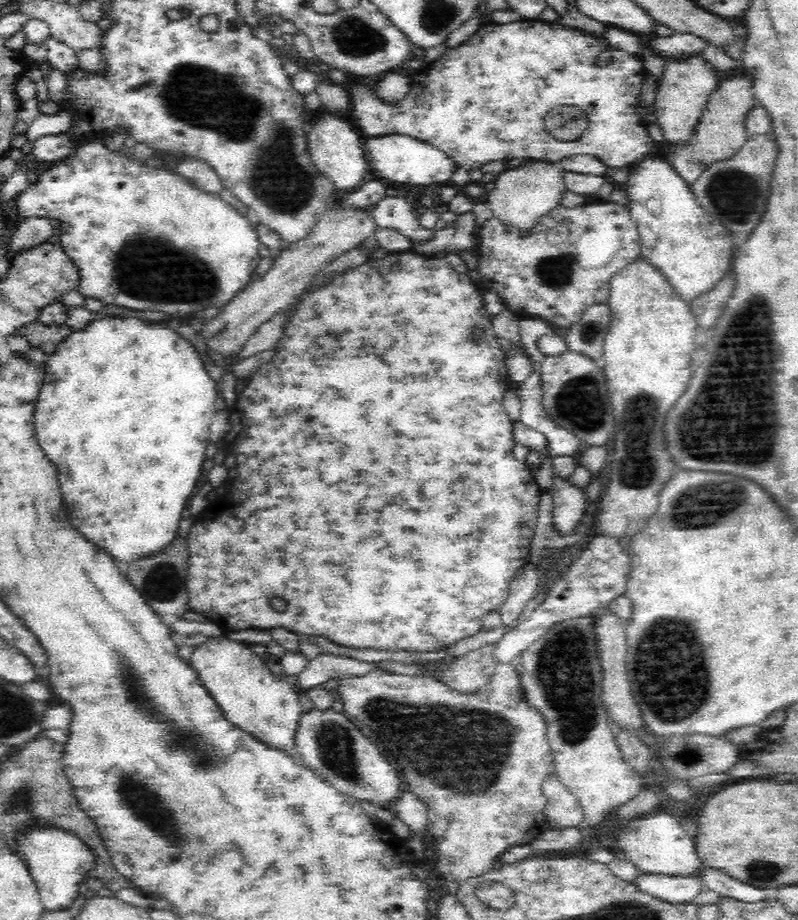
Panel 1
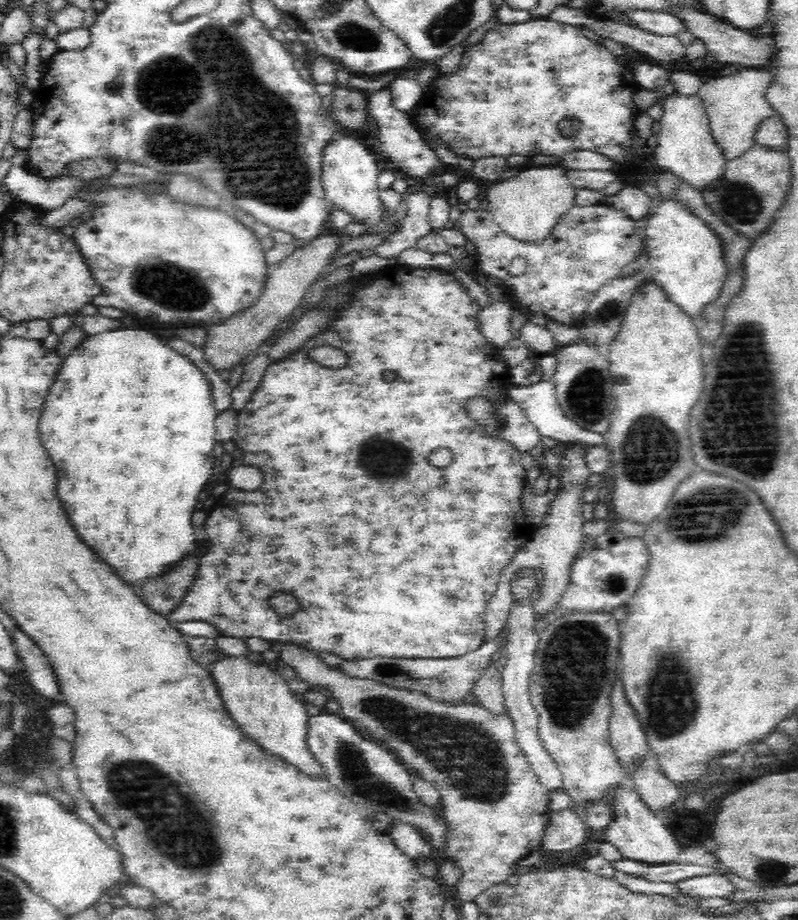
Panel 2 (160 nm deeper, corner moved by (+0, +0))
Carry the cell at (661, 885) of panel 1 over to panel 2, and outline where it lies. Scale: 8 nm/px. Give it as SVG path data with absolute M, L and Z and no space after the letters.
M718 875L696 876L676 883L678 895L692 896L692 898L729 898L736 892L734 877L720 877Z

